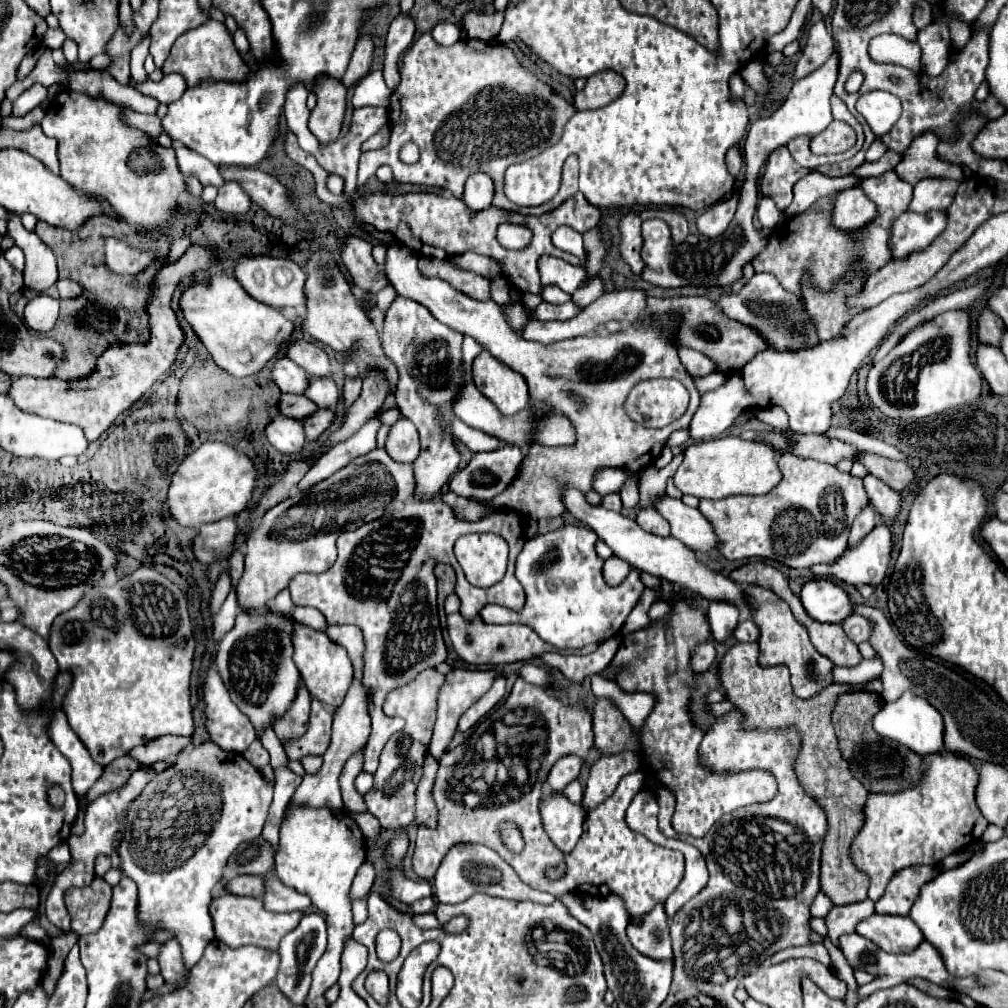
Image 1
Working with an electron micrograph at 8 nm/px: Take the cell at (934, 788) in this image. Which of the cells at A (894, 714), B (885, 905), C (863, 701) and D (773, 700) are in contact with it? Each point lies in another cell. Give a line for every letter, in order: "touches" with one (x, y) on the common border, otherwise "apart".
A: touches (932, 754)
B: touches (903, 869)
C: touches (905, 789)
D: touches (851, 845)

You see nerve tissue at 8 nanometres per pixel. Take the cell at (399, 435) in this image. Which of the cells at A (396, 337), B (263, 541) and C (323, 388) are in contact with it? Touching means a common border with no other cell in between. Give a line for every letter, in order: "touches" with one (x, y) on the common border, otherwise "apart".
A: touches (418, 437)
B: touches (395, 460)
C: apart

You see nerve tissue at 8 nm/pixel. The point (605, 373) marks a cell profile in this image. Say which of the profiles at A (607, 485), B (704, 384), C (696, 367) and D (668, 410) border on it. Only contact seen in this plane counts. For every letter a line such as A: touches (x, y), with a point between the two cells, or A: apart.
A: touches (603, 469)
B: touches (695, 386)
C: touches (683, 364)
D: touches (663, 378)

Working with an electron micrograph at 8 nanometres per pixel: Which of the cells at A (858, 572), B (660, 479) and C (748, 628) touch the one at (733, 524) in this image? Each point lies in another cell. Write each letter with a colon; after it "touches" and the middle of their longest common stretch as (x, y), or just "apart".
A: touches (832, 560)
B: apart
C: apart

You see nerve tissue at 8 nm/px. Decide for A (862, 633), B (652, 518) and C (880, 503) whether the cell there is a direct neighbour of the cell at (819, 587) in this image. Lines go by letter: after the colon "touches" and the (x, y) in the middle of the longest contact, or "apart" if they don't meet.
A: touches (847, 617)
B: apart
C: apart

